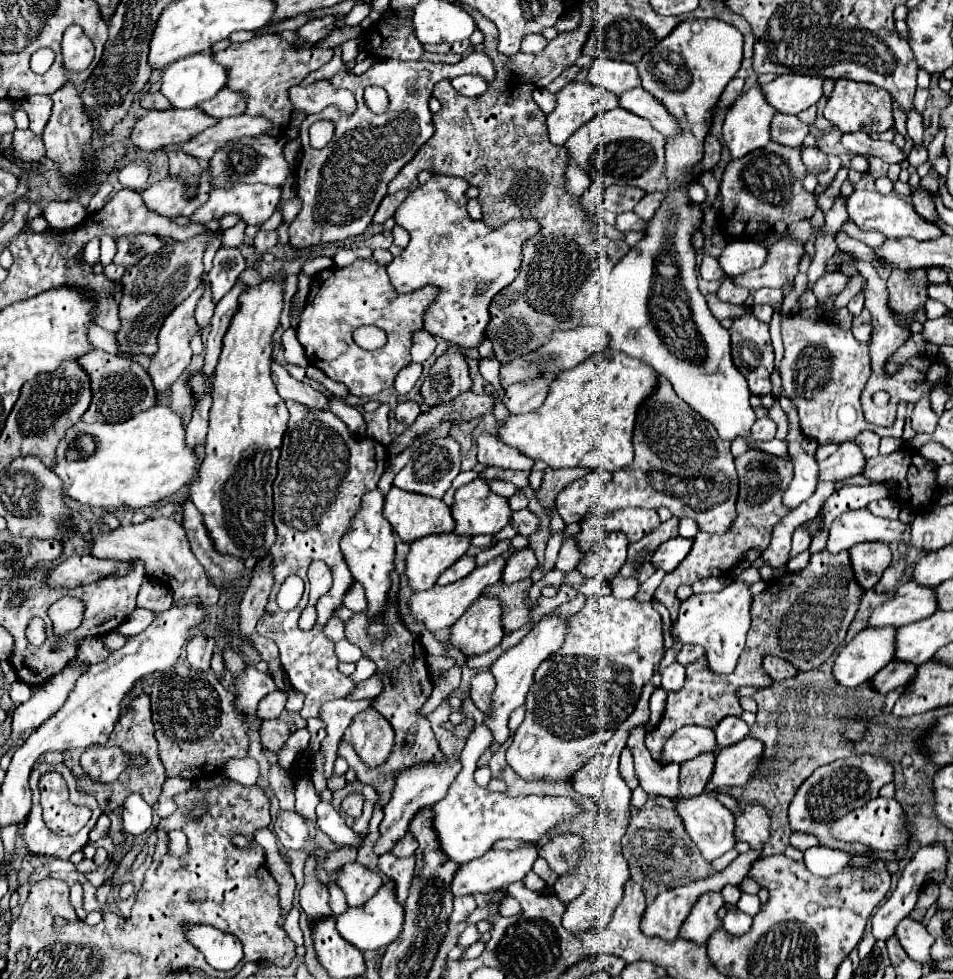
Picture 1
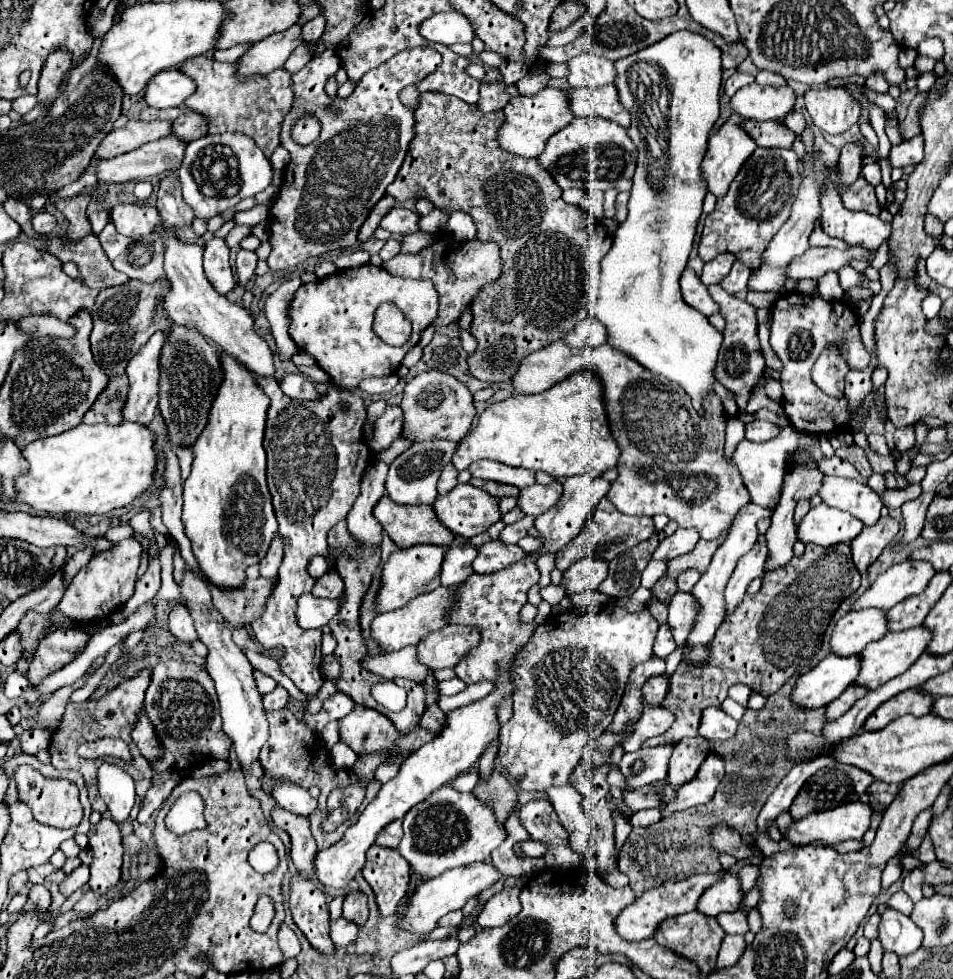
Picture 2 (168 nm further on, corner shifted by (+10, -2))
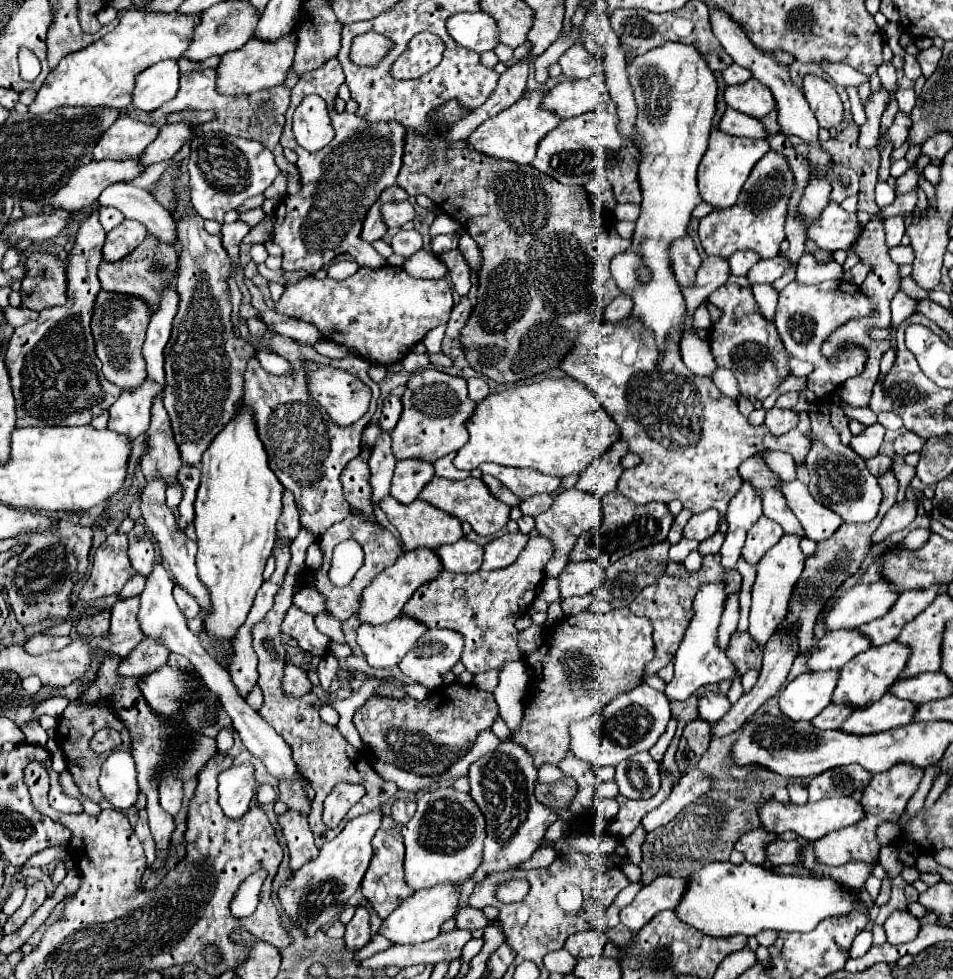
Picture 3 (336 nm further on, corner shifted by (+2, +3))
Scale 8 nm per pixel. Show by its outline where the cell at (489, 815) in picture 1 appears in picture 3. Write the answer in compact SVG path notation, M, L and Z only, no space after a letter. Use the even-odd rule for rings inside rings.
M438 787L424 793L418 801L414 817L402 827L406 845L404 871L408 885L418 891L438 883L462 885L478 869L484 857L486 819L470 793L460 793L452 787Z

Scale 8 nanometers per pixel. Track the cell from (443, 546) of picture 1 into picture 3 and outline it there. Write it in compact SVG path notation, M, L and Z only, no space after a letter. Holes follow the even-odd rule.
M418 547L414 551L404 551L396 563L388 569L384 569L362 593L362 601L360 601L360 607L358 607L358 619L362 623L370 623L370 625L380 625L380 623L386 623L386 621L392 621L394 617L398 617L402 613L402 607L406 605L406 601L412 597L412 593L436 579L438 575L442 573L442 561L438 557L436 551L428 549L428 547Z

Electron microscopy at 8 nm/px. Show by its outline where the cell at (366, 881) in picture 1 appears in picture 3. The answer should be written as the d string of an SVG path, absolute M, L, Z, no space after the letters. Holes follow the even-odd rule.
M358 905L352 921L346 925L346 945L350 949L360 949L370 941L370 937L370 913L364 905Z

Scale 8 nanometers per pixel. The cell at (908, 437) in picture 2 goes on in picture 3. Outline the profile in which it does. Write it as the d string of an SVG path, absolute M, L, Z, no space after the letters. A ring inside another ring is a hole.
M902 431L896 441L894 441L894 451L896 455L908 455L908 453L914 453L914 451L920 451L924 447L924 439L912 431Z

